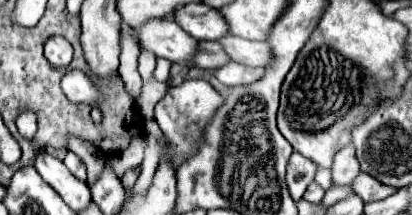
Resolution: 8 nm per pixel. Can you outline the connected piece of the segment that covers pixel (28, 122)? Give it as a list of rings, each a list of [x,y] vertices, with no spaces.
[[[22,111],[16,119],[16,127],[24,137],[32,137],[36,131],[36,115],[32,111]]]

